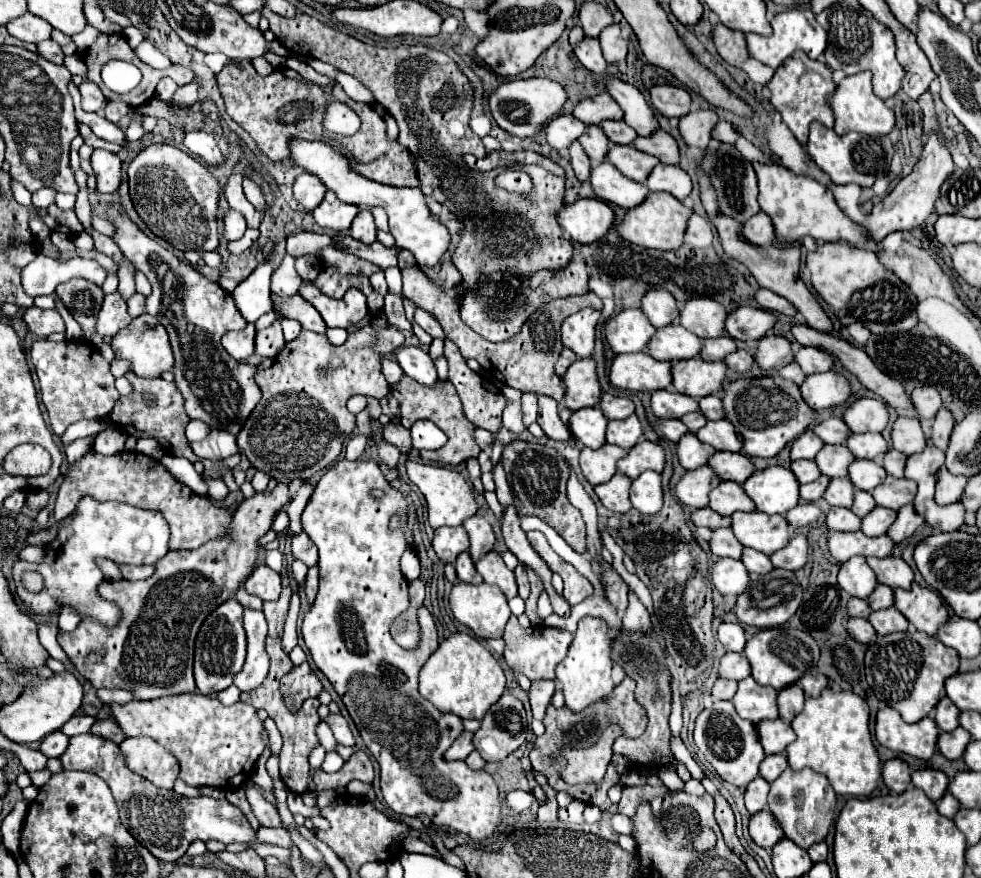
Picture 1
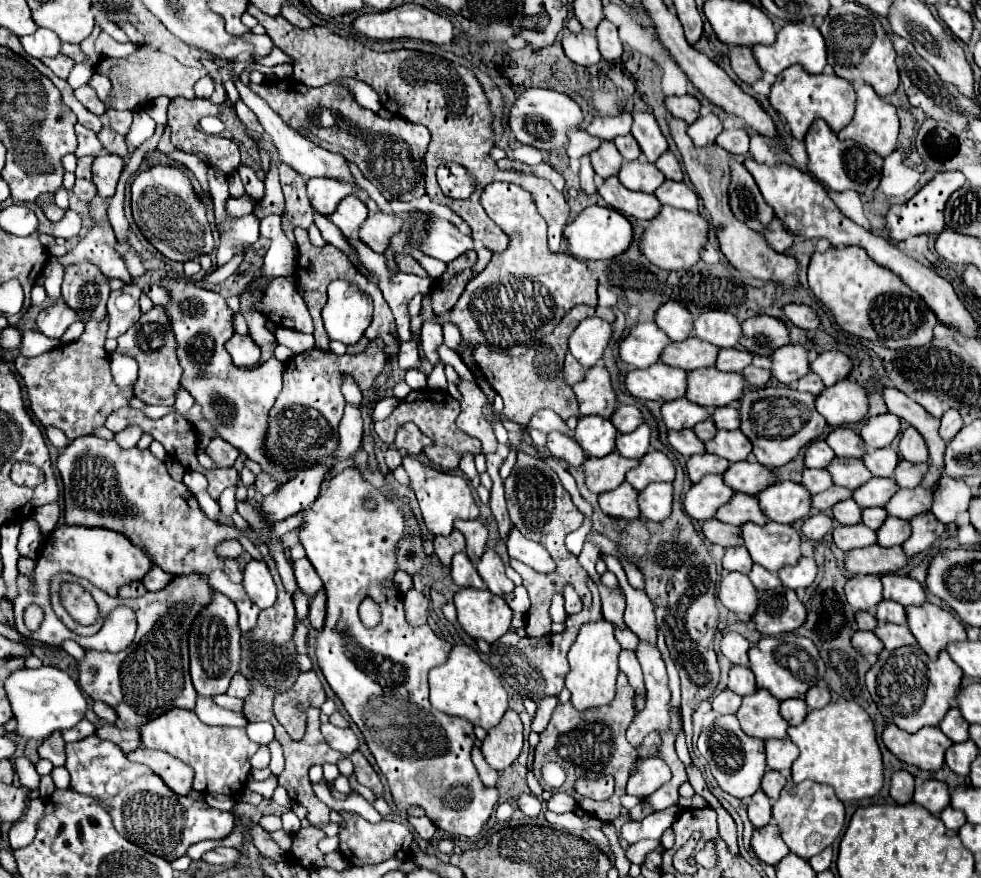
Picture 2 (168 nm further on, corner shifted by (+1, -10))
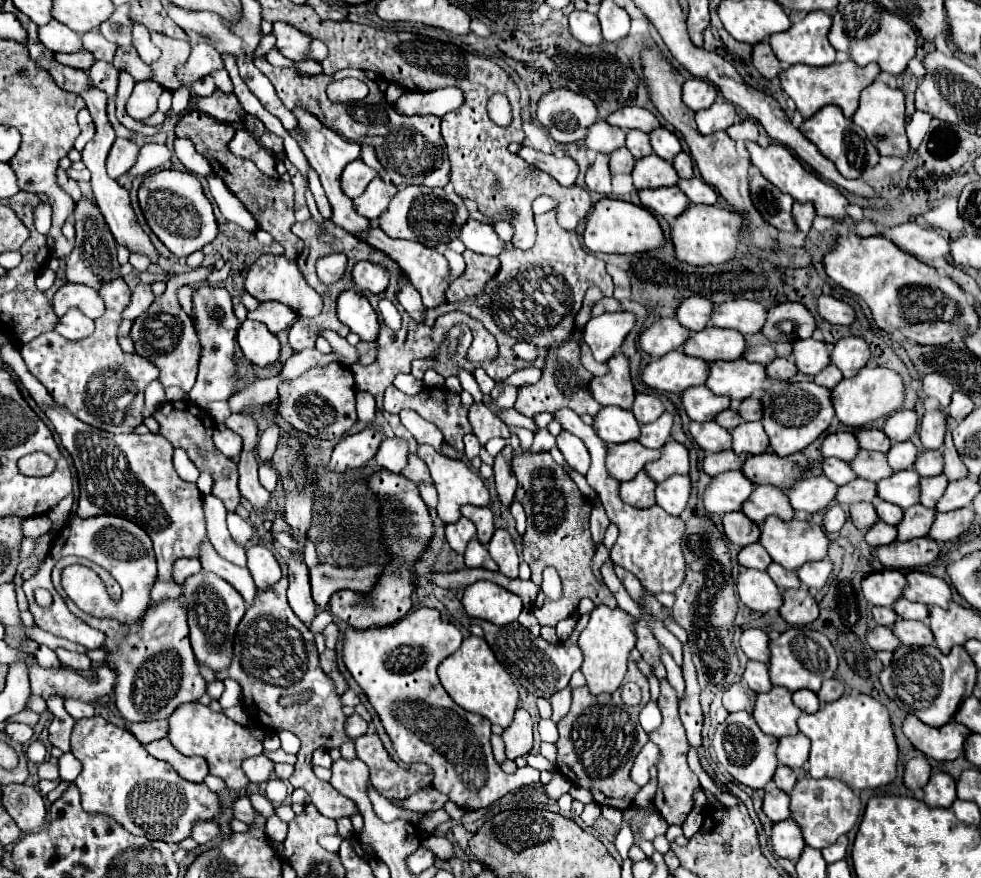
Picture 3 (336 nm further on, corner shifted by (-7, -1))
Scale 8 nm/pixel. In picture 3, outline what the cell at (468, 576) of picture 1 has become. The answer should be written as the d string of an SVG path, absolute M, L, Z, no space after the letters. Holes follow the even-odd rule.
M476 537L468 543L464 559L466 559L466 567L484 567L484 569L490 569L490 571L498 571L498 567L494 563L494 559L490 557L486 545L482 545Z

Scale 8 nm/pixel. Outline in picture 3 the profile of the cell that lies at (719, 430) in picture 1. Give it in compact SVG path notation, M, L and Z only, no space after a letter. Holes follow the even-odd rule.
M760 421L754 423L740 423L732 433L732 449L736 453L748 453L748 455L760 455L768 451L768 435L762 429Z

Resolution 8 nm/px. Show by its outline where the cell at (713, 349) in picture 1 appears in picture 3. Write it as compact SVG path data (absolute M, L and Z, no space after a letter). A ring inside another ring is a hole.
M758 345L758 347L748 347L744 357L748 361L760 363L760 365L768 365L768 361L776 359L776 351L772 349L772 345Z

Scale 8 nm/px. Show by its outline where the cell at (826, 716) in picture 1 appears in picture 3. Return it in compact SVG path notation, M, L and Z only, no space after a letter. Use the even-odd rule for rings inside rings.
M870 695L840 697L836 703L826 703L816 713L802 713L798 719L800 731L812 741L808 773L814 779L834 777L850 789L876 789L896 779L898 745L888 709Z

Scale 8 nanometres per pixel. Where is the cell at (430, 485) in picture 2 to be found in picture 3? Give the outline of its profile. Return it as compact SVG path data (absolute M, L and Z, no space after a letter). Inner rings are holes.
M420 445L418 455L424 459L424 463L428 465L430 475L434 479L434 485L436 485L436 491L438 491L438 507L436 507L436 511L438 511L438 517L444 523L456 523L460 519L460 507L466 505L466 503L478 505L478 507L484 507L484 505L490 503L490 491L484 485L482 477L476 475L474 471L470 471L470 467L464 461L444 457L444 455L432 451L432 447L428 447L428 445Z

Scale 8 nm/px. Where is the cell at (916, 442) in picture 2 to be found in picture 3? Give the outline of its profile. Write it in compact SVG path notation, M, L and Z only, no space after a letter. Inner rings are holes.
M942 407L924 413L924 419L920 423L920 439L926 449L940 449L944 445L946 419L948 413Z

